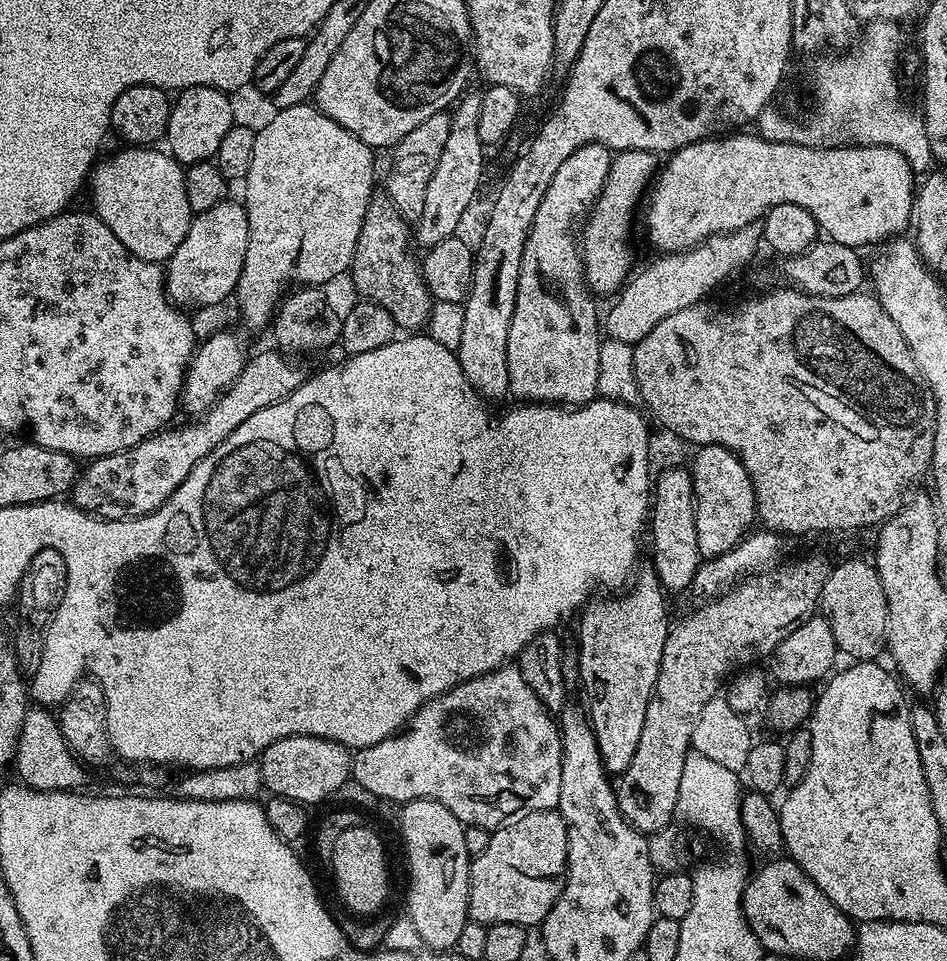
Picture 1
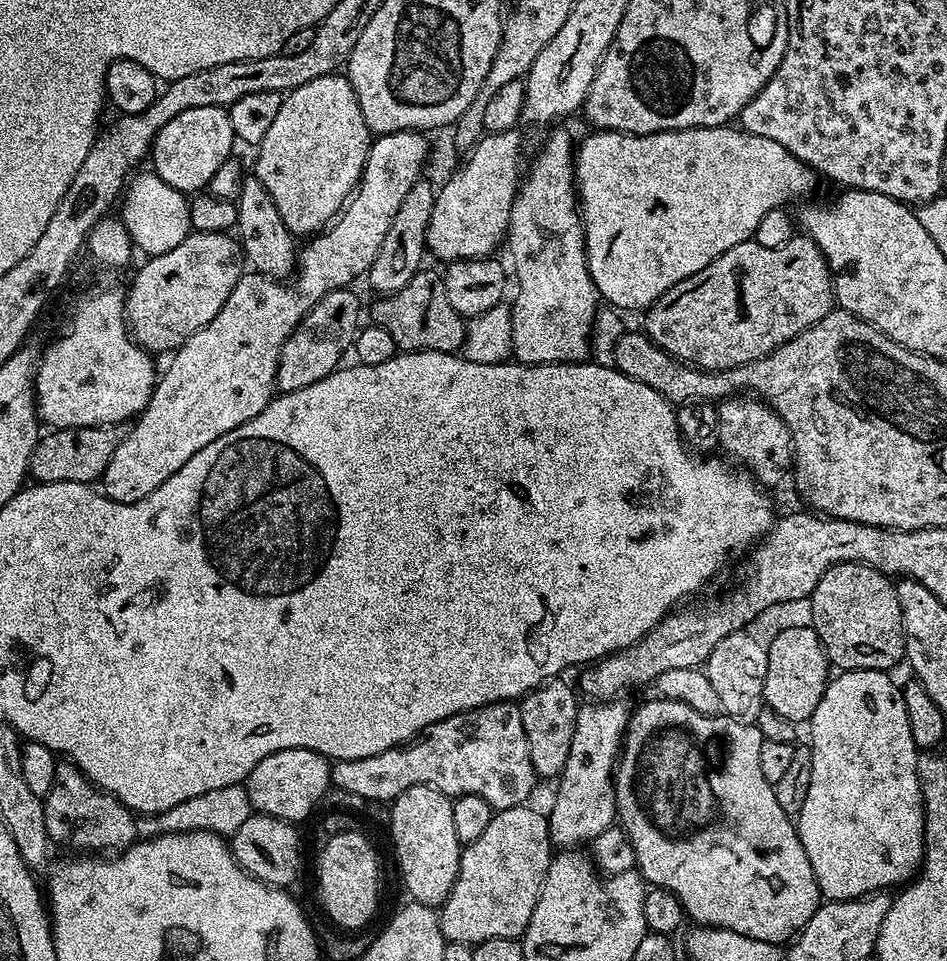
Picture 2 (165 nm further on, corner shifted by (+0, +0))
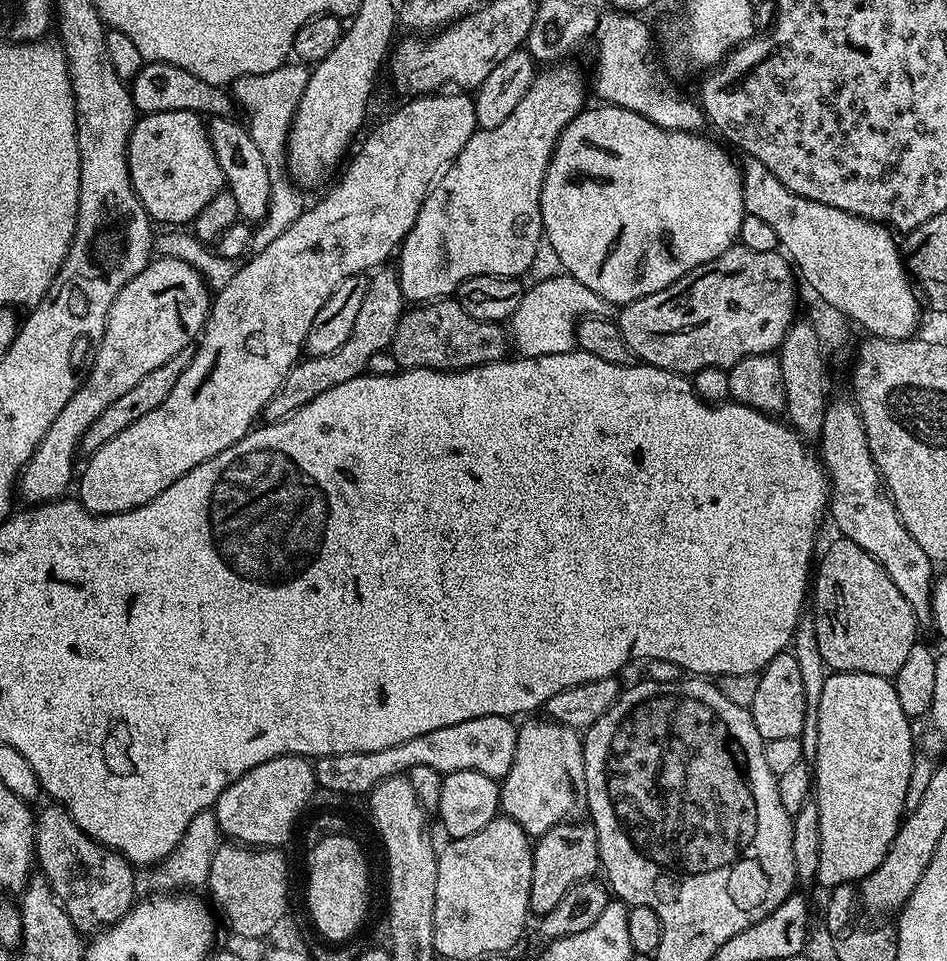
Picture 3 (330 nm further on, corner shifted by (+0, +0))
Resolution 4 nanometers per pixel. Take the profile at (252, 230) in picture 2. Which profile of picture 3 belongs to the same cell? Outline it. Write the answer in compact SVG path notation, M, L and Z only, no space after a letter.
M214 116L207 121L208 137L210 138L215 158L218 159L219 169L222 170L226 191L234 194L238 202L240 220L244 222L260 222L267 214L270 205L270 178L266 162L259 153L258 146L250 138L247 127L233 117Z

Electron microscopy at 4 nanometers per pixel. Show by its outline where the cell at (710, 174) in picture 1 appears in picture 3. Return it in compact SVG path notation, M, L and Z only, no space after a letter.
M601 103L600 108L585 107L584 111L575 116L562 130L556 148L546 170L546 178L540 195L540 213L544 223L544 236L546 244L552 247L554 255L560 259L560 264L567 275L578 278L582 286L590 286L594 294L612 306L623 306L634 302L638 298L646 298L650 294L658 294L666 286L670 286L678 278L682 278L690 270L702 266L706 262L718 259L727 248L737 243L740 227L745 218L744 195L742 194L742 168L739 163L732 161L729 149L723 143L715 144L707 140L704 134L694 132L679 132L658 126L650 122L650 118L642 118L634 110L619 108L613 104Z

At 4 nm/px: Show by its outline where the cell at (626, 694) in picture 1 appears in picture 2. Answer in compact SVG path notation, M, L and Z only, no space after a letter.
M617 698L580 704L574 738L570 738L570 758L566 758L566 766L559 774L552 812L547 813L550 838L557 849L579 849L613 827L617 819L614 773L630 715L629 705L624 702Z

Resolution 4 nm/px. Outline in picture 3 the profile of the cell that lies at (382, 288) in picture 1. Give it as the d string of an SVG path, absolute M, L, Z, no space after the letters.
M445 298L421 303L405 311L392 339L392 357L405 368L439 368L459 370L477 368L505 359L510 340L499 323L470 318L455 299Z

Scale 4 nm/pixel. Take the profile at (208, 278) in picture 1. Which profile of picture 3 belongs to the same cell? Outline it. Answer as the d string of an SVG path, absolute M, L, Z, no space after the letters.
M160 256L153 259L141 272L134 278L130 278L130 282L126 282L126 286L122 286L122 290L118 290L118 298L114 298L114 302L110 306L110 314L106 318L106 326L104 332L98 338L100 344L96 348L96 368L92 368L88 372L88 381L81 383L76 389L76 393L70 398L70 402L66 402L66 406L62 406L62 410L58 414L58 418L54 418L54 422L50 422L50 430L46 430L46 434L42 438L42 442L34 450L34 454L28 459L28 465L24 467L18 481L18 492L25 496L29 505L47 504L49 500L59 500L65 495L64 492L68 487L73 487L74 472L72 476L72 467L75 466L75 456L78 456L80 440L86 434L86 430L94 422L94 418L98 418L98 414L102 414L102 410L106 410L106 406L110 406L117 398L122 398L122 394L126 394L126 390L131 390L133 386L138 386L141 378L146 378L146 374L150 374L150 370L162 366L162 362L170 362L170 358L174 358L174 354L178 354L178 350L189 347L204 331L204 324L208 320L208 309L210 307L210 289L208 283L204 281L204 275L198 270L194 270L194 266L190 266L190 262L182 262L173 256Z

